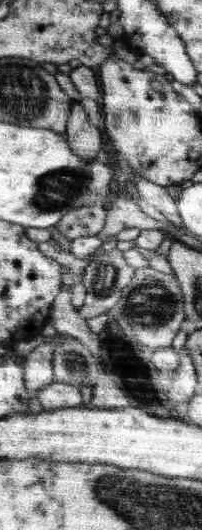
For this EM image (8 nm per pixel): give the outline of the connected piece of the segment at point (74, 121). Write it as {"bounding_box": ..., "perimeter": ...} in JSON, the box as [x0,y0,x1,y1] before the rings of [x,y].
{"bounding_box":[66,101,102,158],"perimeter":[[[79,101],[72,103],[66,124],[66,136],[72,153],[81,158],[96,158],[102,152],[101,131],[87,121],[87,114]]]}

